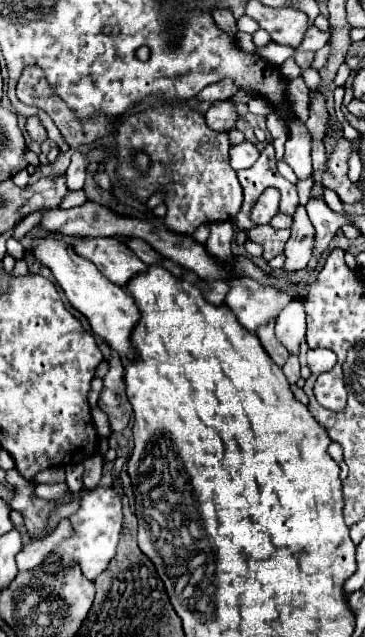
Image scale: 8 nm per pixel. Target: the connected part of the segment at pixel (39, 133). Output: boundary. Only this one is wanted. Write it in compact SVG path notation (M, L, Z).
M27 117L27 133L31 135L31 139L33 141L37 141L37 143L43 143L45 139L47 139L47 131L45 131L45 127L41 125L41 121L39 121L39 117Z

